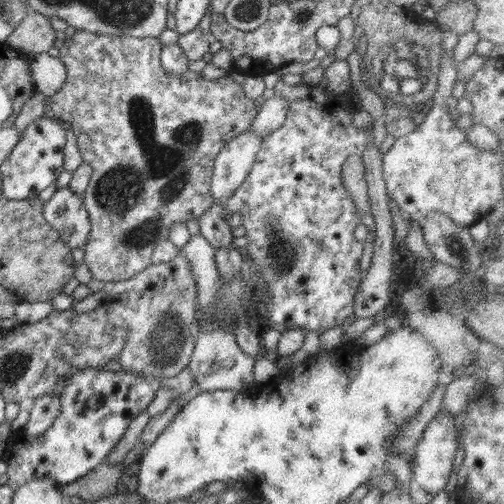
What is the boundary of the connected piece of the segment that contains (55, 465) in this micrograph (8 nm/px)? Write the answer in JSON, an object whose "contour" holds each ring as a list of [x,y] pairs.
{"contour":[[[88,368],[76,371],[66,377],[62,384],[52,392],[60,398],[60,415],[41,435],[32,436],[25,433],[16,434],[12,441],[6,443],[2,459],[7,462],[7,485],[16,490],[24,482],[34,478],[52,478],[56,484],[67,485],[84,474],[92,472],[96,466],[105,462],[108,453],[120,442],[132,419],[154,400],[157,390],[161,387],[158,379],[126,371],[106,371]]]}

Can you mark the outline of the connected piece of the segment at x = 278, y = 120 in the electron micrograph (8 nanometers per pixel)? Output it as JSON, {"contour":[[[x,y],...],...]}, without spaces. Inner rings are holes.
{"contour":[[[271,97],[265,100],[259,107],[259,112],[250,125],[249,132],[260,139],[268,137],[285,122],[287,110],[287,103],[283,99]]]}

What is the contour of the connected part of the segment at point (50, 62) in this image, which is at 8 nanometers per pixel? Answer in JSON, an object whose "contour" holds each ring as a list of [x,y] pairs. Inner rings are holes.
{"contour":[[[28,53],[28,58],[35,91],[42,92],[47,99],[60,91],[67,80],[65,64],[60,57],[50,56],[49,53]]]}

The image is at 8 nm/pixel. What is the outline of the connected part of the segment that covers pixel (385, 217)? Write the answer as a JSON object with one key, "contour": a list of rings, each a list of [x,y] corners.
{"contour":[[[374,124],[364,126],[365,130],[369,130],[369,136],[371,136],[371,142],[369,143],[366,153],[361,157],[363,165],[365,166],[366,182],[368,183],[368,197],[370,197],[370,207],[372,208],[372,216],[376,222],[376,231],[374,234],[374,240],[376,244],[373,248],[373,256],[370,268],[367,274],[362,278],[360,286],[358,286],[358,292],[354,298],[353,314],[357,318],[373,318],[375,314],[378,314],[380,310],[386,306],[386,302],[390,299],[390,279],[393,275],[393,249],[394,244],[394,224],[391,212],[388,207],[388,195],[386,192],[385,182],[382,174],[382,157],[377,147],[375,146],[375,140],[373,135]]]}

